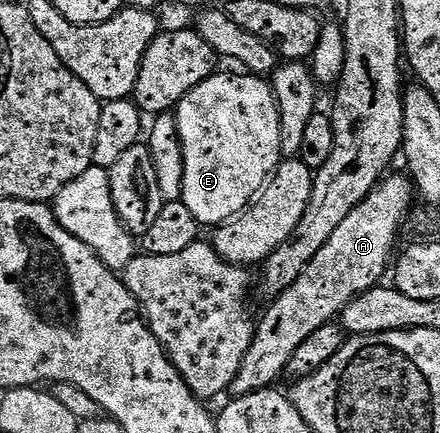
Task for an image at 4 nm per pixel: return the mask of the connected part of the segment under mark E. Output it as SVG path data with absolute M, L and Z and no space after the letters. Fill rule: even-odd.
M215 73L201 79L196 86L190 88L176 104L176 122L178 125L178 143L182 147L182 174L181 174L181 190L180 202L188 207L188 213L192 213L192 217L196 217L199 225L221 225L228 219L239 215L244 209L244 205L248 205L248 201L253 195L266 183L267 177L277 168L282 154L282 130L280 129L280 113L278 112L278 102L274 100L273 86L265 78L249 73L238 73L242 75L221 75Z

